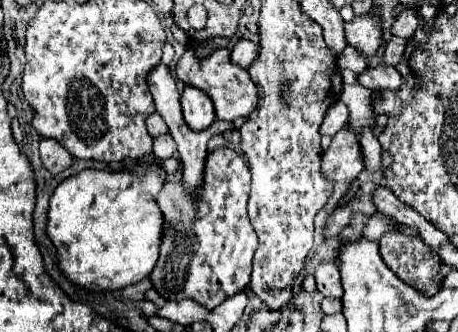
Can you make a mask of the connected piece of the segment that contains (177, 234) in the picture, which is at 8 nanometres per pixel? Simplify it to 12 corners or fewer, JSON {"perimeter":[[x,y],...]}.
{"perimeter":[[208,152],[190,198],[182,172],[150,274],[164,298],[206,308],[248,286],[258,238],[250,170]]}

